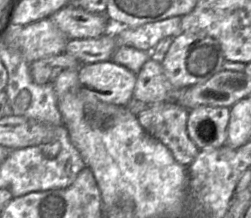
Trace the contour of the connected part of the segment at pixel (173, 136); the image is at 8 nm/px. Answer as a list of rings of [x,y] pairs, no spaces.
[[[176,102],[155,103],[138,114],[146,133],[168,147],[174,159],[186,167],[199,152],[187,132],[188,116],[189,110]]]

